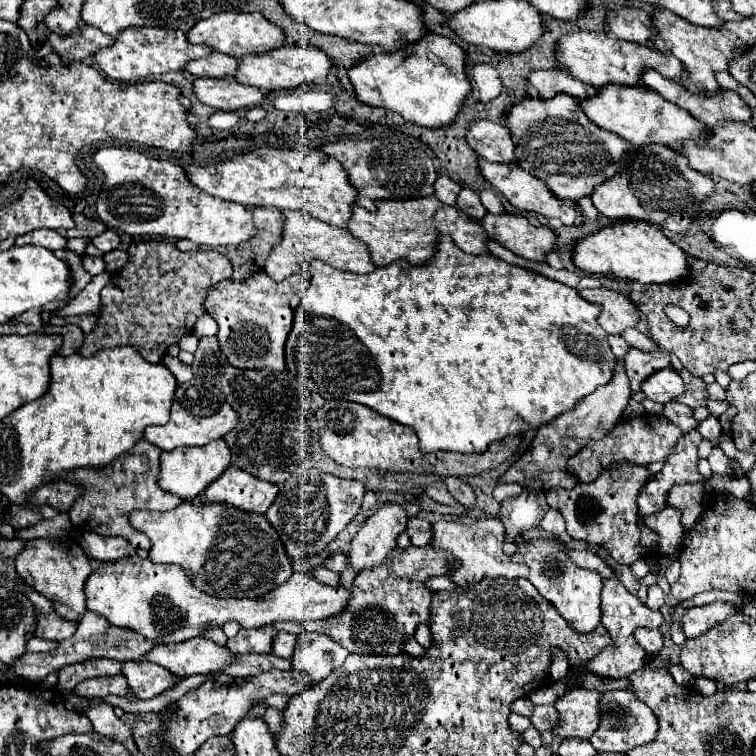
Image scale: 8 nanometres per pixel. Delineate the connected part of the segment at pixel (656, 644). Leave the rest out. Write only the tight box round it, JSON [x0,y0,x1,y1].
[634,628,662,654]

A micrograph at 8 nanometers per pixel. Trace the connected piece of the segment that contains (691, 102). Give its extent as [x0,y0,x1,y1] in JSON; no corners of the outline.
[642,68,750,128]

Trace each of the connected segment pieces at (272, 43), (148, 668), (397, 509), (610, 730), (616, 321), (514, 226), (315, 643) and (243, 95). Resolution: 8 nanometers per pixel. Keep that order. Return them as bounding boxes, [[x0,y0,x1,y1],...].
[[186,12,286,58],[122,660,176,700],[350,502,408,572],[590,690,658,754],[580,288,640,334],[480,214,556,262],[294,632,348,684],[194,78,264,112]]

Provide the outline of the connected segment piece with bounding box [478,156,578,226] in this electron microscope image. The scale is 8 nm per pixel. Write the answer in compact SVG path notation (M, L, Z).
M478 156L478 168L480 174L518 210L526 210L526 212L536 212L542 214L546 218L558 218L562 224L566 226L574 226L576 218L578 218L578 210L572 208L566 202L560 202L558 198L552 196L552 192L546 188L546 184L542 184L542 180L538 180L536 176L524 172L516 162L514 164L494 164L494 162L486 162L482 160L482 156Z

